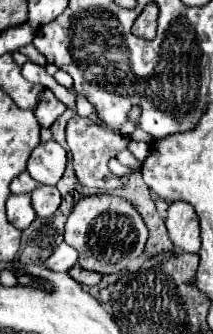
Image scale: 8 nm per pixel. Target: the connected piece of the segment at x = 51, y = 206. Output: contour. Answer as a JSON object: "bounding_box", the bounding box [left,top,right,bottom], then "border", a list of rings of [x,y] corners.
{"bounding_box":[31,185,61,217],"border":[[[39,185],[33,193],[31,193],[31,199],[33,199],[33,209],[39,217],[51,217],[59,203],[61,203],[61,193],[57,187],[49,187],[49,185]]]}

